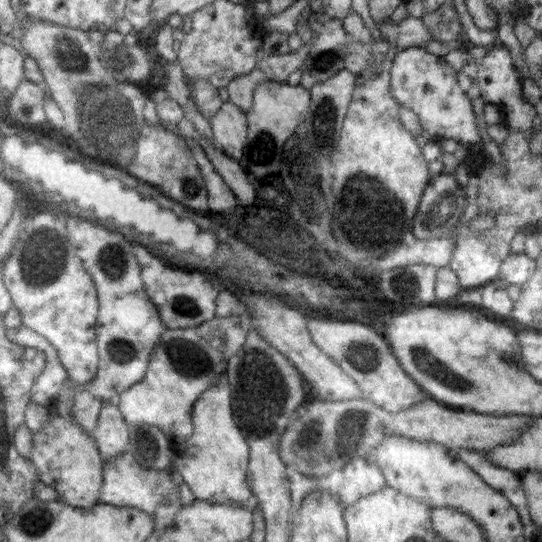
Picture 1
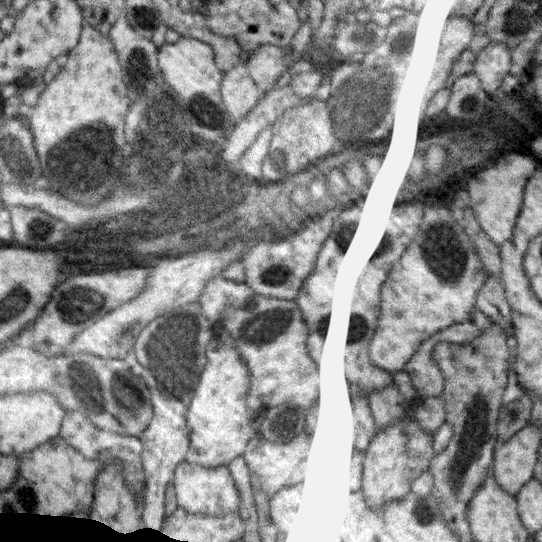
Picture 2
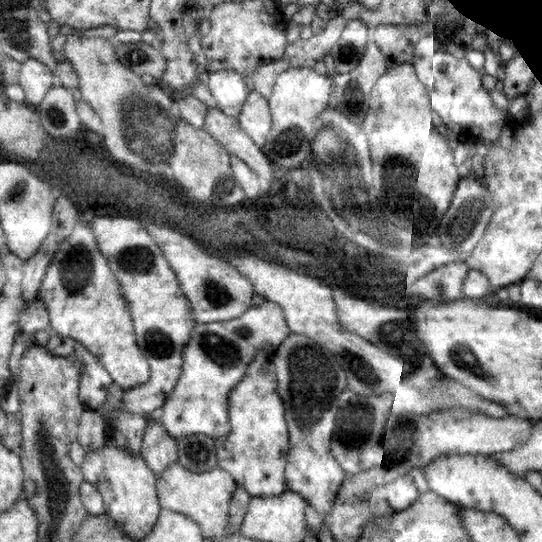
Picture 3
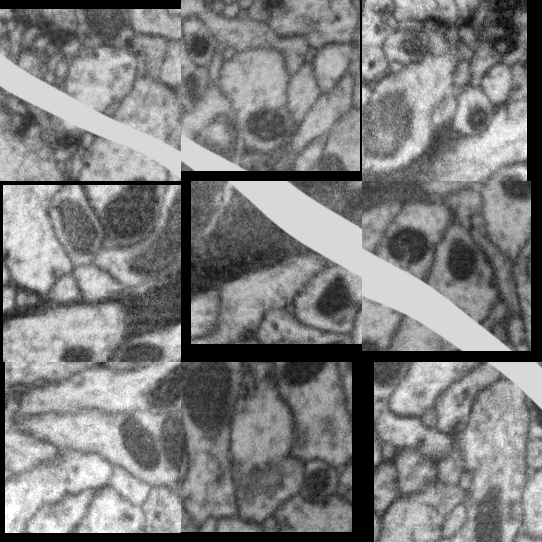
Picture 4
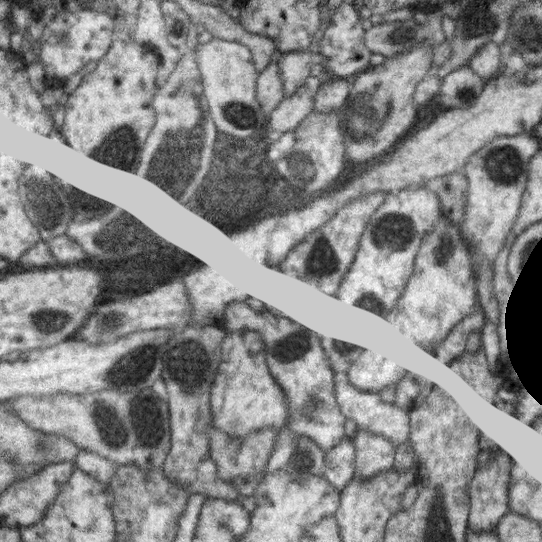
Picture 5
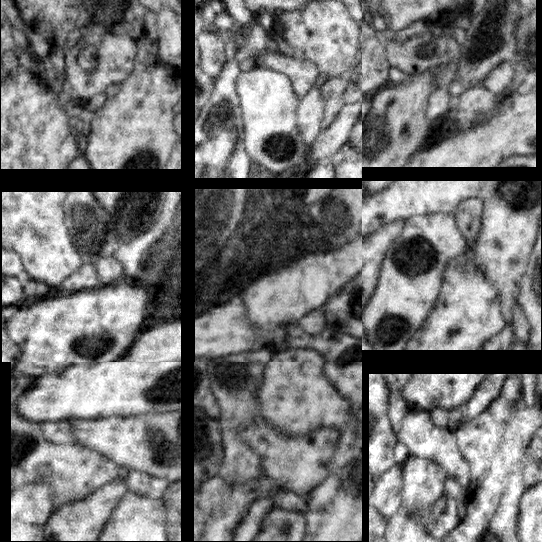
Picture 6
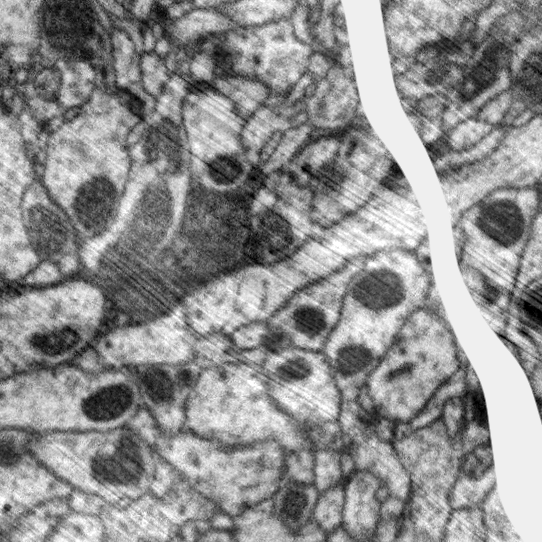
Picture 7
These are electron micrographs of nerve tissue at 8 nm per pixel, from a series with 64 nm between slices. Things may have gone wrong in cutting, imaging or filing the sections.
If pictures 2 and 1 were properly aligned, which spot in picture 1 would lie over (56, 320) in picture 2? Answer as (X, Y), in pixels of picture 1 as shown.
(382, 371)

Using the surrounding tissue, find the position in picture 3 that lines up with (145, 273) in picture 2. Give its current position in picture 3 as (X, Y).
(344, 305)

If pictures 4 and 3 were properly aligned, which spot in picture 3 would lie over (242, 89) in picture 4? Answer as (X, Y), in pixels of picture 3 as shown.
(306, 102)

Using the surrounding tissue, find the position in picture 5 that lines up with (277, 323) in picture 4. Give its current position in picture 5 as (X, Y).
(239, 312)

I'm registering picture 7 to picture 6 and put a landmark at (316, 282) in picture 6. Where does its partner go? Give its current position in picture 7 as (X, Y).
(252, 295)

